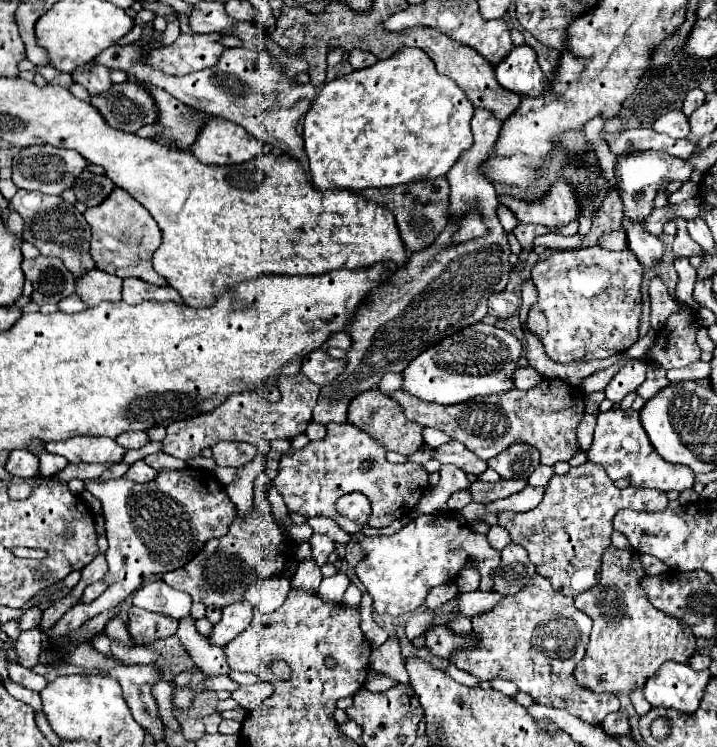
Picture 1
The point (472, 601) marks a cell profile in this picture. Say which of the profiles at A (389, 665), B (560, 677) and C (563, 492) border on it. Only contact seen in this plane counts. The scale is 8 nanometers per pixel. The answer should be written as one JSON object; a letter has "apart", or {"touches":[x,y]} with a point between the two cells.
{"A":"apart","B":{"touches":[488,611]},"C":"apart"}

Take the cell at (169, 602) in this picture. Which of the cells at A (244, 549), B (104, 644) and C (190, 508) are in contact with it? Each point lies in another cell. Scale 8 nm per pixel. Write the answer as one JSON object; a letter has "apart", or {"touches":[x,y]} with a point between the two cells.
{"A":{"touches":[178,589]},"B":"apart","C":{"touches":[141,586]}}

